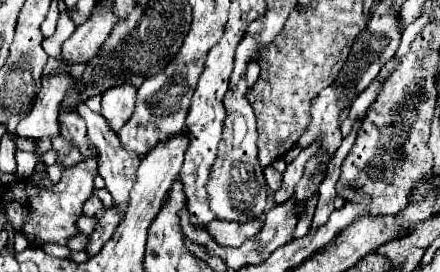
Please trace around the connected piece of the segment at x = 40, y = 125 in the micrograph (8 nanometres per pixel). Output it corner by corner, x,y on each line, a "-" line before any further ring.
70,67
52,77
42,77
42,89
38,91
34,109
18,123
16,135
28,141
40,141
44,137
58,135
58,103
70,87

